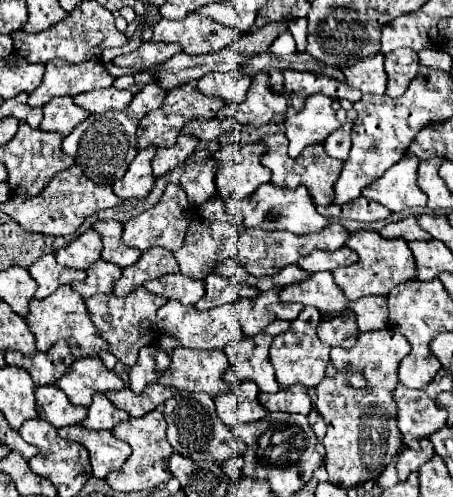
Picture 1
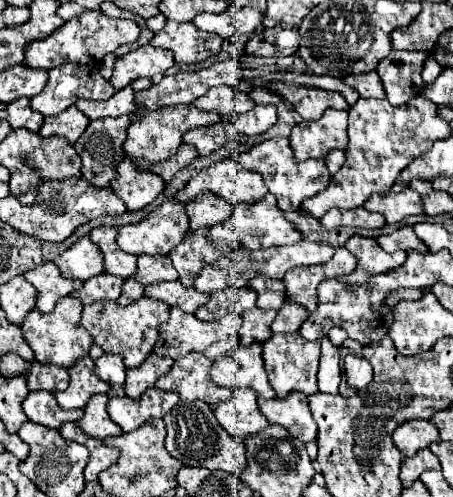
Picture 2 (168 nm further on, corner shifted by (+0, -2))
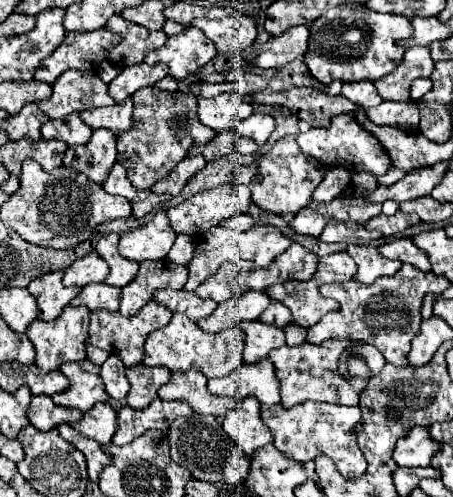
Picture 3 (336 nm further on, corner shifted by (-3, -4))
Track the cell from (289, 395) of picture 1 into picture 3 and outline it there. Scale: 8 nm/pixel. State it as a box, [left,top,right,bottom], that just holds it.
[261,403,367,479]

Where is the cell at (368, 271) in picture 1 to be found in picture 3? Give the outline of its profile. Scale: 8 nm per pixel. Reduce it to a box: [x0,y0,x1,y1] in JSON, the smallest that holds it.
[347,245,401,283]

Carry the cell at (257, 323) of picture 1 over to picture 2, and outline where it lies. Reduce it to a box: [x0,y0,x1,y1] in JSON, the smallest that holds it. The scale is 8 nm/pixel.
[240,307,278,345]

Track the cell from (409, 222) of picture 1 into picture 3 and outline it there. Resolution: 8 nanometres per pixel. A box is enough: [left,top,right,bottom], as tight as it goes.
[379,239,431,273]

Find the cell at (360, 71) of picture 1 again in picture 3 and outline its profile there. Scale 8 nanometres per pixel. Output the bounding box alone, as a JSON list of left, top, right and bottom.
[341,83,383,109]

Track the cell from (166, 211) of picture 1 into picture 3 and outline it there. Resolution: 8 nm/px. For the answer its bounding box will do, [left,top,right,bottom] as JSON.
[119,211,175,263]

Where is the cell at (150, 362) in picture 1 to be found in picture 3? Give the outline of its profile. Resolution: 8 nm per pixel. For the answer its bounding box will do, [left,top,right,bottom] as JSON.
[125,365,169,409]

